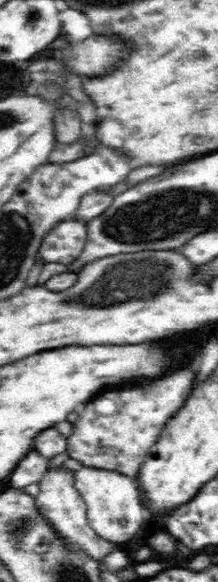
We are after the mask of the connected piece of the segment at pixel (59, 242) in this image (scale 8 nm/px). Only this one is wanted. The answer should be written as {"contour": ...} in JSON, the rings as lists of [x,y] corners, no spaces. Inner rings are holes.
{"contour":[[[79,219],[59,222],[43,238],[40,256],[46,263],[68,264],[83,251],[86,239],[85,222]]]}

